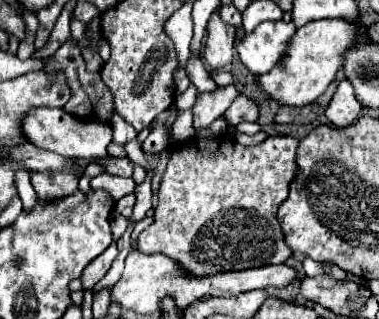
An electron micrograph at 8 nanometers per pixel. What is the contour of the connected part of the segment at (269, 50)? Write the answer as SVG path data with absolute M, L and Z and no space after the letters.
M265 21L237 43L241 63L255 75L269 73L287 53L289 41L295 35L295 25L279 21Z

